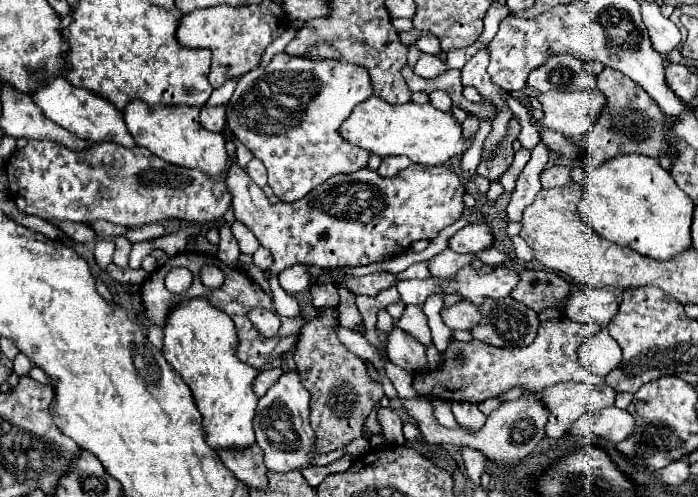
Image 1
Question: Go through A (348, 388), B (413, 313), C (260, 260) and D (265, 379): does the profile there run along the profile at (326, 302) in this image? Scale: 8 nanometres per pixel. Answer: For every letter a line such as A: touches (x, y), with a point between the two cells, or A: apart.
A: touches (328, 308)
B: apart
C: apart
D: apart

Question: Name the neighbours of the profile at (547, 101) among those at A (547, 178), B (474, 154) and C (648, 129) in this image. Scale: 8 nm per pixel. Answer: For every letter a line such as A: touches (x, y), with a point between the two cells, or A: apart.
A: apart
B: apart
C: touches (603, 112)

